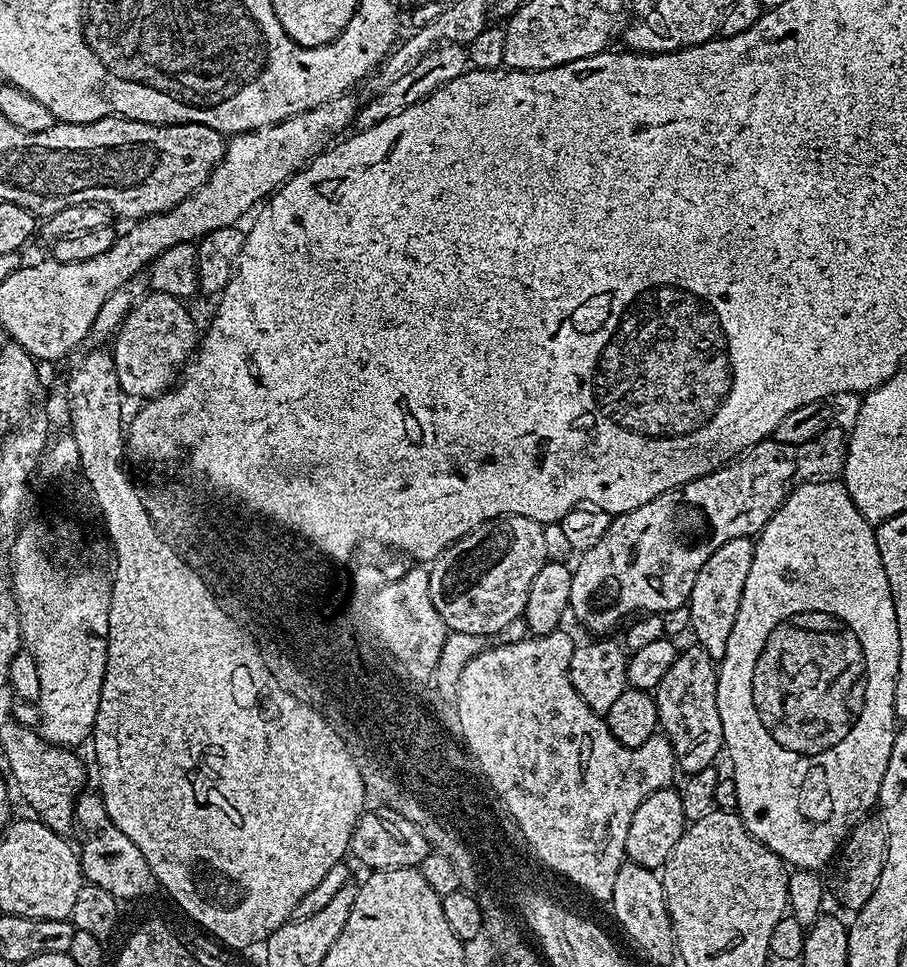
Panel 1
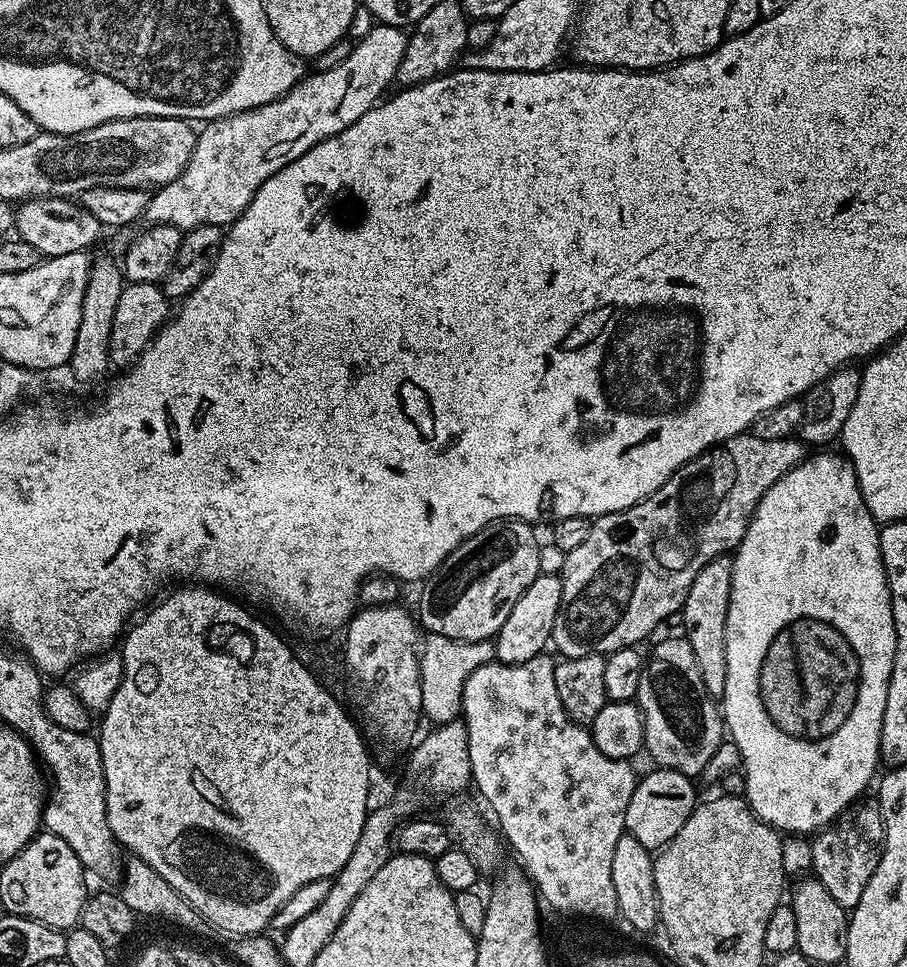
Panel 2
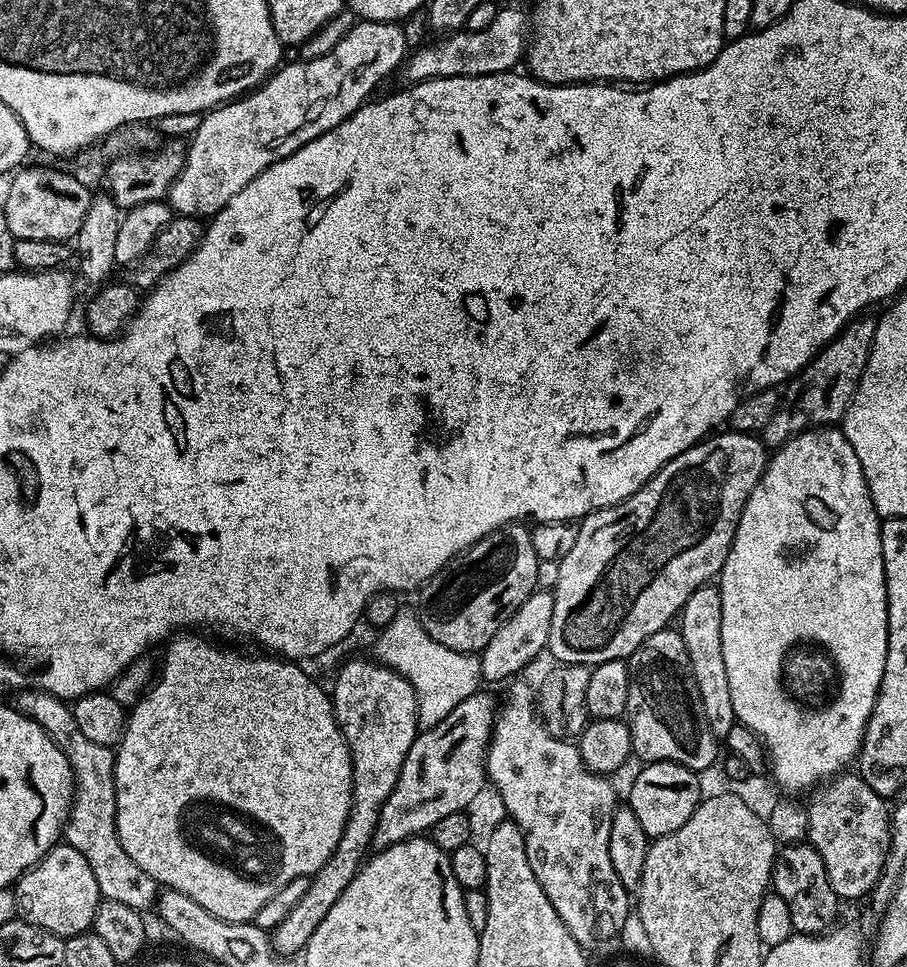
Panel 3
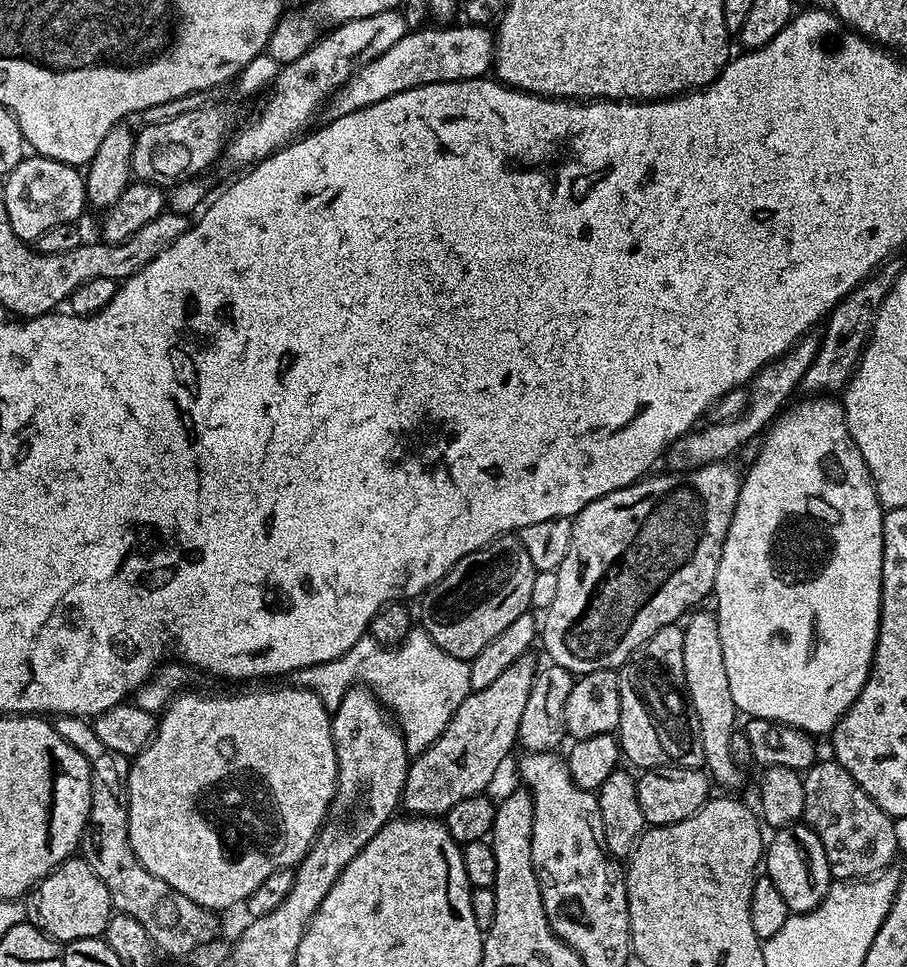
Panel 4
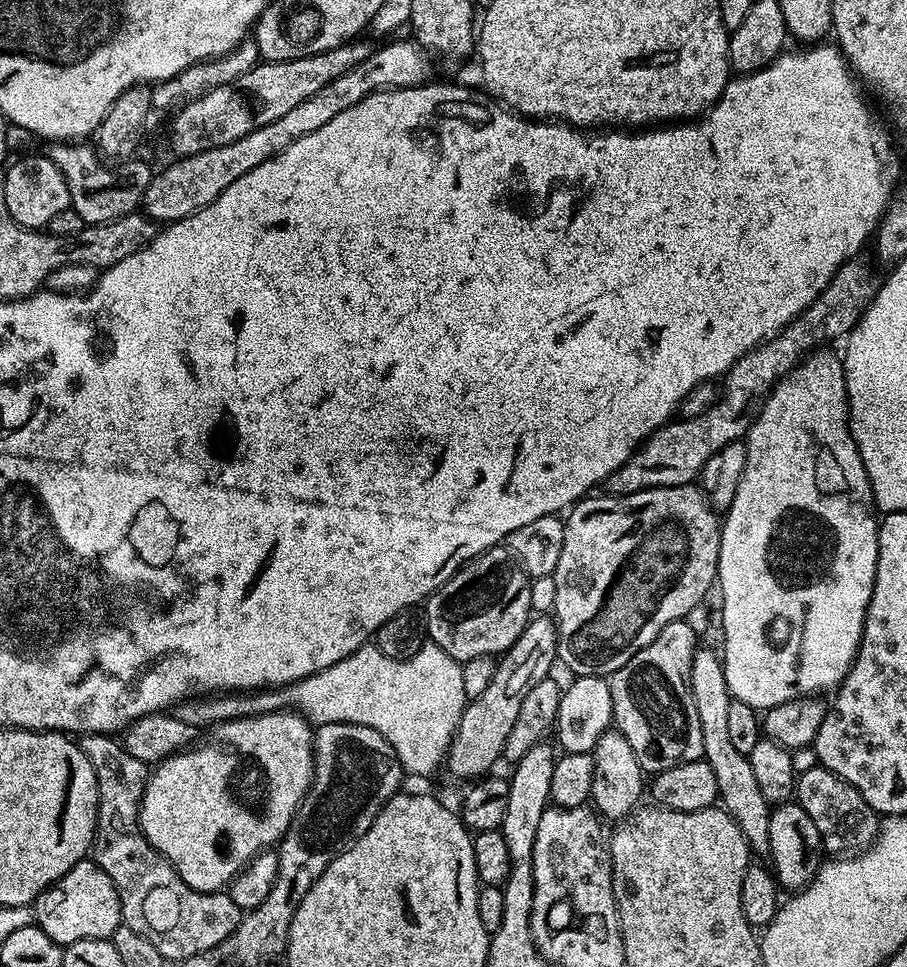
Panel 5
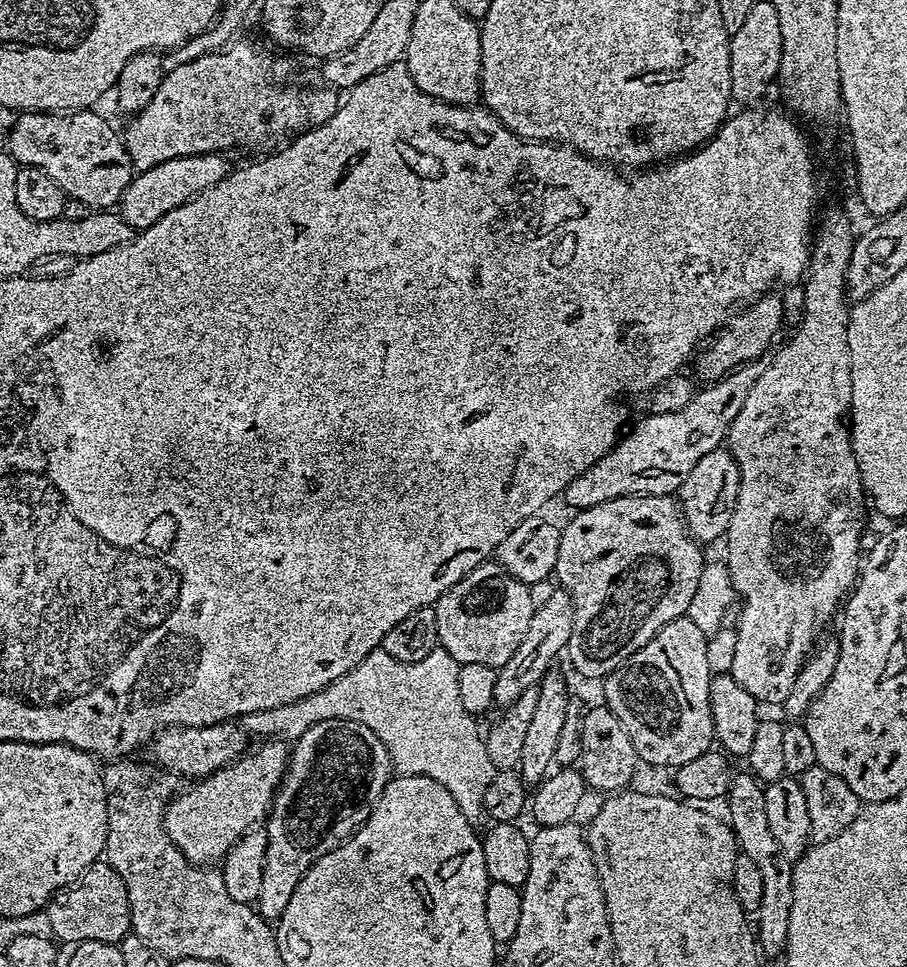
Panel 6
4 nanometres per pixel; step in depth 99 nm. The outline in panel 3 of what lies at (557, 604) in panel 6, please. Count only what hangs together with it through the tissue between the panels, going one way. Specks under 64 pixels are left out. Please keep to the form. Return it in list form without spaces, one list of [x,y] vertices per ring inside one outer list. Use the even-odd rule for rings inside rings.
[[[476,691],[470,698],[458,702],[442,722],[433,728],[425,728],[417,735],[410,746],[410,754],[406,754],[406,762],[402,762],[402,774],[398,774],[398,782],[386,798],[378,816],[378,826],[374,830],[372,848],[379,850],[389,848],[398,842],[427,833],[442,818],[455,812],[464,812],[468,803],[473,801],[474,794],[482,790],[486,784],[486,761],[488,759],[488,744],[492,740],[492,727],[496,724],[498,704],[484,693]]]

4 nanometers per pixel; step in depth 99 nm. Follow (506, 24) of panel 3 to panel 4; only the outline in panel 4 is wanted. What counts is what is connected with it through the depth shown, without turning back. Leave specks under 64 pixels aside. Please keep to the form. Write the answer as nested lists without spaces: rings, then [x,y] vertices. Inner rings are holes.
[[[467,22],[461,23],[461,28],[448,28],[452,26],[440,26],[444,28],[420,28],[410,30],[402,38],[398,38],[398,42],[394,42],[394,46],[390,46],[390,50],[386,50],[386,54],[378,54],[378,58],[374,58],[370,62],[366,62],[366,66],[362,66],[350,77],[349,80],[342,85],[331,100],[325,103],[322,109],[322,116],[325,121],[337,120],[346,114],[354,114],[354,110],[362,110],[366,106],[374,106],[374,102],[382,102],[386,98],[390,98],[394,94],[402,94],[406,90],[414,90],[418,86],[426,86],[427,84],[441,84],[442,82],[454,82],[455,80],[479,80],[489,75],[490,69],[494,64],[494,36],[487,27],[475,27]]]

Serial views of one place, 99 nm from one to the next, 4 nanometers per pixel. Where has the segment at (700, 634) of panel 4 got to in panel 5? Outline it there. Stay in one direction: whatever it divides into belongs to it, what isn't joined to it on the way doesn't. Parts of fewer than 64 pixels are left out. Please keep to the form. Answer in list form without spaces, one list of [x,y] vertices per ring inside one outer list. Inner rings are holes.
[[[697,647],[692,656],[690,666],[690,690],[694,698],[694,706],[698,709],[698,722],[702,726],[703,760],[708,763],[710,770],[714,770],[714,779],[718,781],[720,791],[718,800],[725,812],[734,818],[738,830],[746,838],[749,849],[764,858],[770,850],[770,814],[772,808],[762,798],[762,790],[754,779],[754,770],[750,770],[747,756],[738,754],[732,745],[728,733],[728,711],[732,705],[732,695],[726,686],[724,661],[721,653],[712,648]]]

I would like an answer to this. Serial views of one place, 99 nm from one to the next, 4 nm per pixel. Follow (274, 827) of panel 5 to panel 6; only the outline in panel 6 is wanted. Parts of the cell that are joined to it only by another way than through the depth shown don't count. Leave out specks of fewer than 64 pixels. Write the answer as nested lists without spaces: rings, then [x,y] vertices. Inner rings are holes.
[[[271,738],[261,744],[257,752],[248,750],[212,776],[197,779],[193,788],[185,787],[165,807],[166,834],[191,864],[212,866],[223,861],[224,855],[272,811],[272,800],[288,768],[290,748],[285,741]]]

